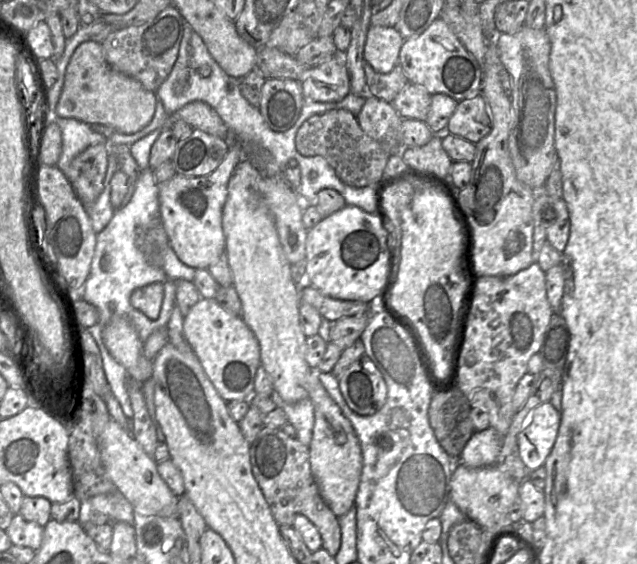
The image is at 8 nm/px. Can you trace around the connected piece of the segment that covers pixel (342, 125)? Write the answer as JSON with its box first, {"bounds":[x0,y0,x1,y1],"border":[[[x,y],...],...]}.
{"bounds":[295,109,390,187],"border":[[[345,109],[329,110],[309,118],[298,130],[295,145],[303,156],[324,157],[337,177],[352,187],[370,186],[383,179],[383,171],[390,157],[379,141],[365,133],[356,116]]]}

